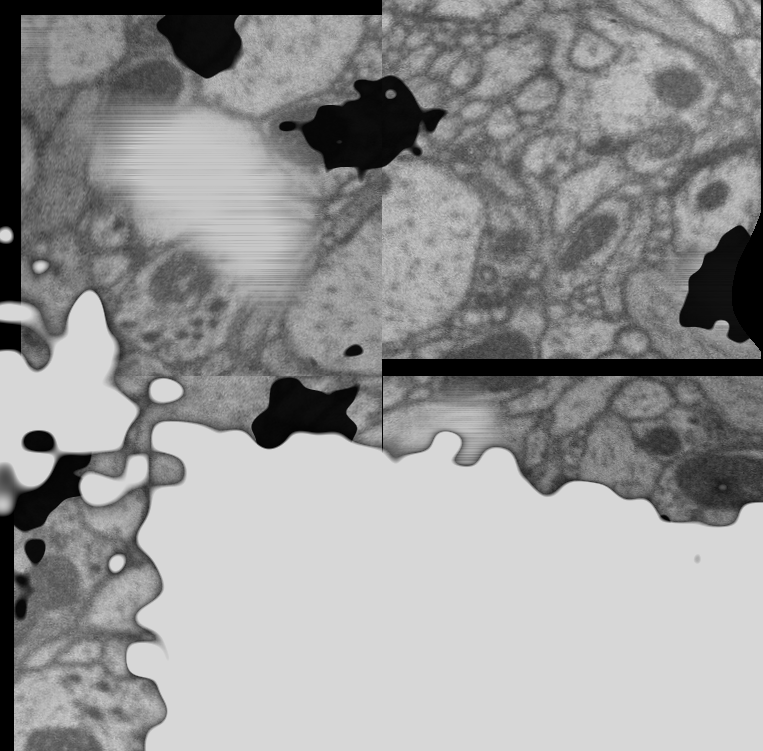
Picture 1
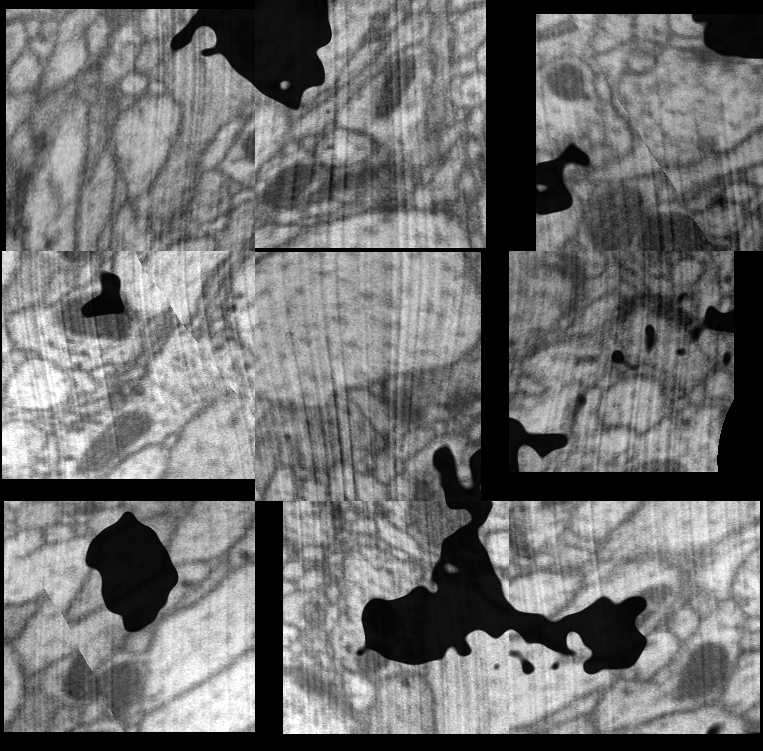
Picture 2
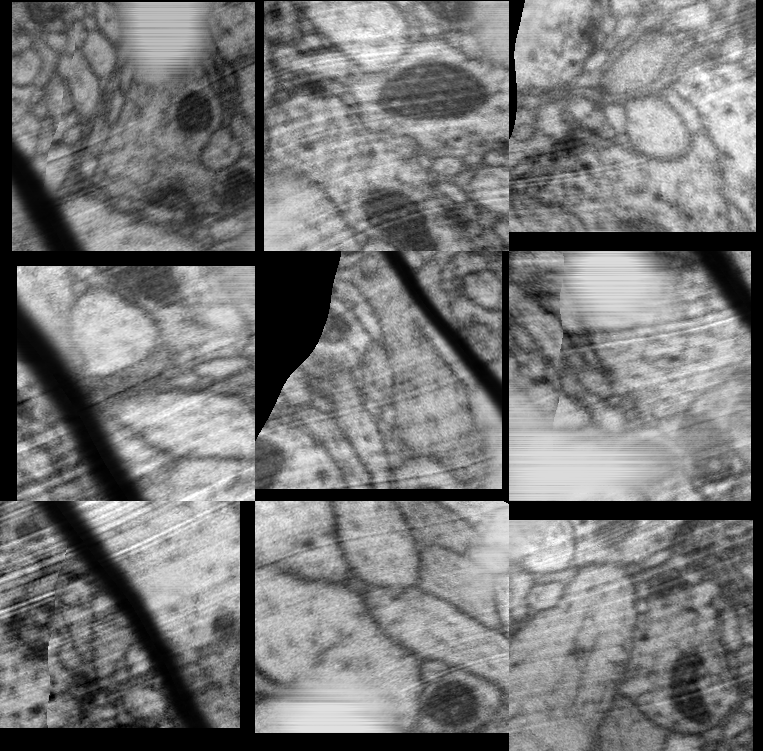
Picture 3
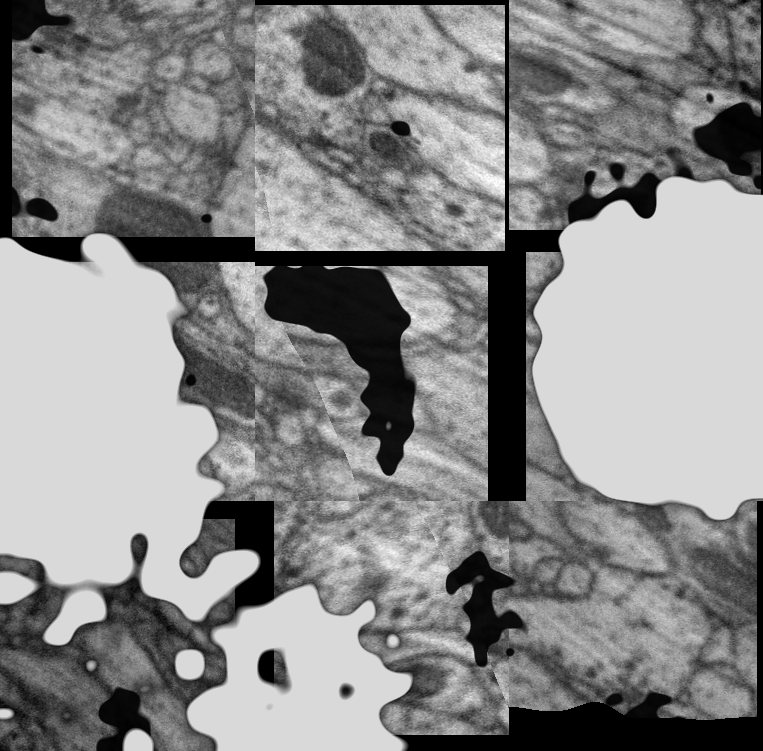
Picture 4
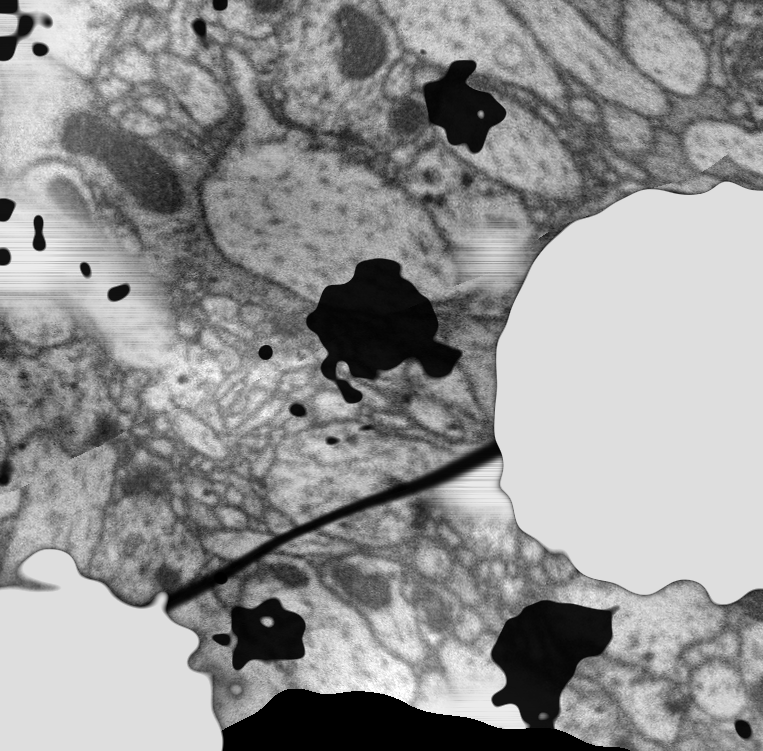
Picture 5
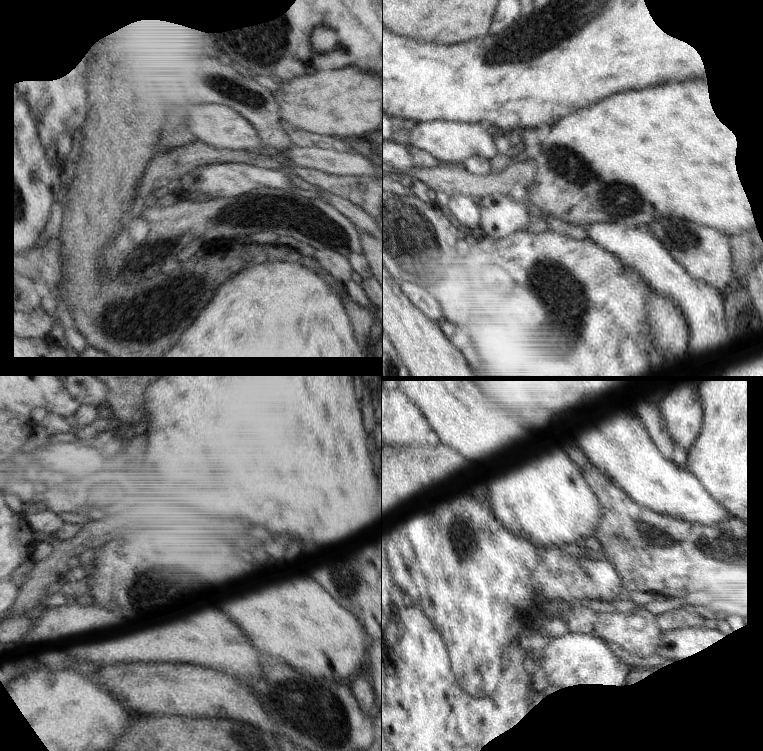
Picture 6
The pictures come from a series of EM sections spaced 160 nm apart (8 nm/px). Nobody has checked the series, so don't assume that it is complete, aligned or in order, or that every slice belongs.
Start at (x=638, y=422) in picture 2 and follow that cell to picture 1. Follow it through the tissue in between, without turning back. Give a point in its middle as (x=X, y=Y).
(x=645, y=397)

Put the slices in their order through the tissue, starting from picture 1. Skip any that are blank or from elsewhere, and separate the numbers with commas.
1, 6, 4, 5, 3, 2

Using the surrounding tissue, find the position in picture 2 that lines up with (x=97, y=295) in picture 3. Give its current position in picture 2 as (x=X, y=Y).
(x=152, y=440)

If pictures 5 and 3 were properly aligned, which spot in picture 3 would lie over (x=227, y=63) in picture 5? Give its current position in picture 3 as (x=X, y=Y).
(x=79, y=100)

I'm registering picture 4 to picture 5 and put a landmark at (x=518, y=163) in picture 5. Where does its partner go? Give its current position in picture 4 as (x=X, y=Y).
(x=513, y=174)

